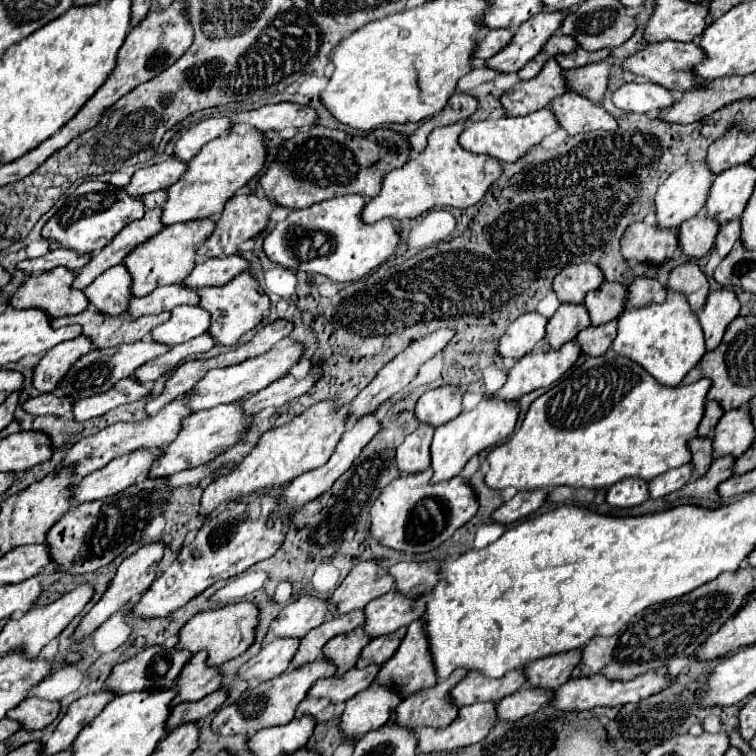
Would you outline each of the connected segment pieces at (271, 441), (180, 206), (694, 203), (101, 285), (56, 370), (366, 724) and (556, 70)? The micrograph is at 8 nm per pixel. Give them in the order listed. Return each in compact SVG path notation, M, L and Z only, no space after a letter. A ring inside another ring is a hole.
M324 399L324 401L314 403L304 413L296 415L286 425L274 427L274 429L262 433L256 447L242 459L242 463L236 469L218 477L204 489L200 511L202 513L220 511L232 499L252 495L260 489L270 489L274 485L286 485L292 479L296 479L298 475L302 475L310 469L322 467L334 453L344 431L348 429L348 419L350 419L348 411L342 409L342 413L340 413L340 405L336 403L336 399Z
M248 129L246 133L232 131L206 143L204 149L200 149L200 153L188 161L188 169L180 177L180 181L168 187L168 197L162 205L160 217L162 225L174 225L180 221L194 221L220 215L226 201L238 189L242 189L254 175L262 171L264 157L266 157L264 137L256 129Z
M706 161L686 163L674 175L670 175L656 193L656 225L658 227L680 227L682 221L692 219L706 205L706 193L710 191L712 175L714 173Z
M116 265L114 269L102 273L102 277L96 277L94 283L82 291L96 311L112 317L122 313L132 299L130 285L130 273L126 271L126 267Z
M80 335L76 339L70 339L66 343L56 345L50 349L34 367L32 373L32 385L40 393L50 393L54 391L56 383L66 375L66 371L72 367L72 363L86 355L90 351L90 339Z
M372 683L366 693L358 693L358 697L346 701L346 711L342 713L340 723L344 735L358 737L364 731L386 725L392 717L392 709L396 709L402 699L402 693L390 693L390 689Z
M554 59L546 61L538 77L530 81L520 81L513 89L500 99L504 111L512 117L534 113L536 109L546 107L554 97L566 93L566 81L562 69ZM507 97L510 99L508 100ZM524 98L524 99L523 99ZM512 102L516 103L512 103Z

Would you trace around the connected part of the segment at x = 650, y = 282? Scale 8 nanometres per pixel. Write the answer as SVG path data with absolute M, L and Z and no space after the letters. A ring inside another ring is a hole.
M636 277L630 285L630 293L628 293L628 301L626 301L626 311L634 309L634 305L646 305L646 303L662 303L668 295L666 285L662 285L658 279L650 279L650 277Z

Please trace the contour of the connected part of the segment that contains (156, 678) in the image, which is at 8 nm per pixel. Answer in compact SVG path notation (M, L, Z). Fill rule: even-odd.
M160 645L142 649L136 657L116 665L106 681L106 689L118 691L118 693L132 693L132 691L148 691L148 689L166 689L174 683L178 673L184 669L186 661L190 661L192 653L186 653L186 649L164 649Z

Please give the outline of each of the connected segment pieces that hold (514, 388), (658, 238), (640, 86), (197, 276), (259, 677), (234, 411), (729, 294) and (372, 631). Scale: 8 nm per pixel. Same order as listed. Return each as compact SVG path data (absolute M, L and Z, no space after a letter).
M576 339L574 341L566 341L566 345L562 345L560 349L550 349L548 341L540 341L534 351L530 351L528 355L524 355L522 359L516 361L516 365L508 371L506 385L494 395L502 397L506 401L518 401L518 397L522 397L522 395L526 395L526 393L530 393L530 391L534 391L538 387L548 387L576 363L580 353L582 353L582 349L580 349Z
M646 221L630 225L622 237L624 259L664 263L678 249L678 229L658 229Z
M632 81L616 89L612 93L612 101L622 111L654 115L660 109L670 107L674 103L674 95L662 85L654 85L650 81Z
M240 255L206 259L204 263L196 263L196 267L182 281L182 285L186 285L188 289L226 285L230 279L234 279L242 271L246 271L246 261Z
M298 637L272 639L262 647L262 651L256 657L252 657L246 665L242 665L240 677L244 677L250 685L256 685L260 681L276 677L278 673L284 673L290 667L290 661L294 659L298 645L300 645Z
M238 401L228 403L228 405L218 405L218 407L206 409L206 411L192 413L182 423L182 429L178 431L178 437L170 445L166 445L166 449L162 449L162 455L158 457L158 461L150 469L148 477L170 477L170 475L174 475L178 471L204 465L204 463L212 461L214 457L218 457L228 447L236 445L240 441L242 431L246 431L246 429L248 429L246 413L242 411Z
M720 289L708 295L706 307L700 311L700 323L706 337L706 349L712 351L720 345L720 339L732 319L740 313L740 301L734 291Z
M388 591L382 597L370 601L366 611L364 629L370 637L380 637L394 633L402 625L410 625L418 617L422 617L422 609L414 609L414 601L418 597L406 597L406 593Z

